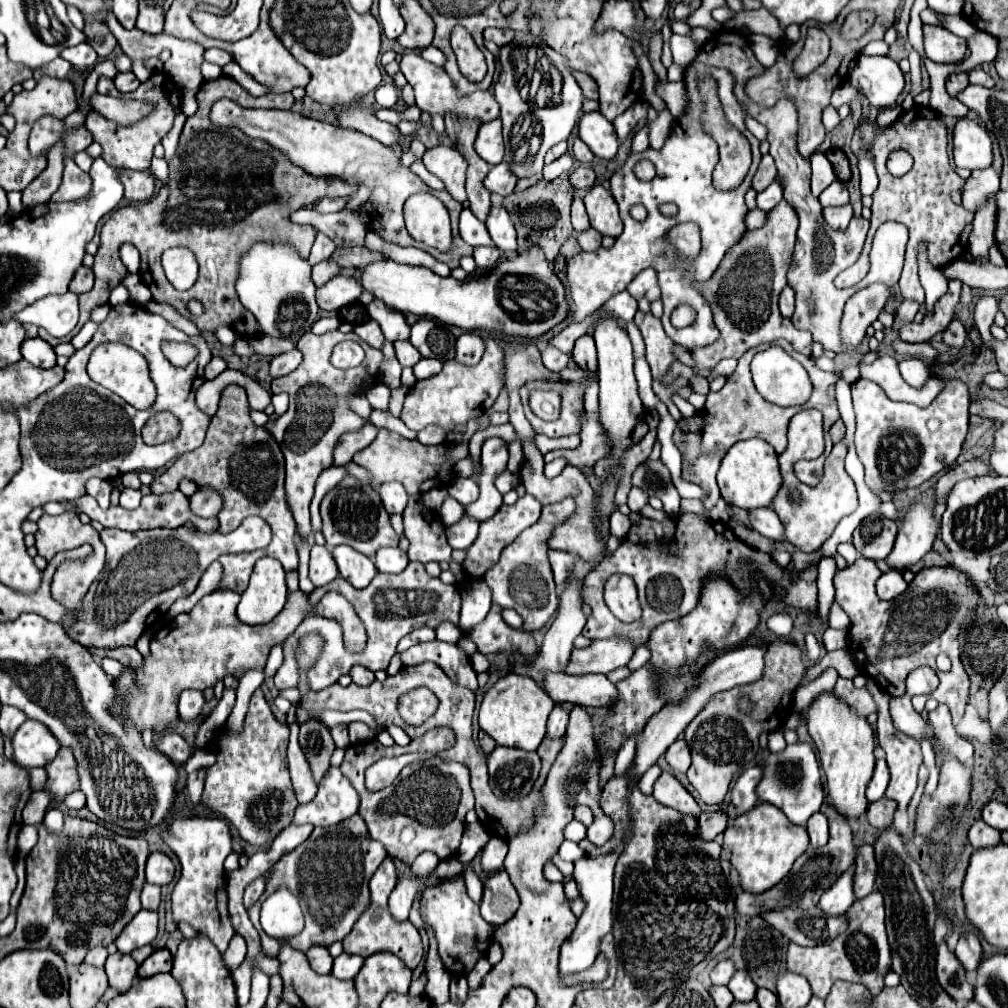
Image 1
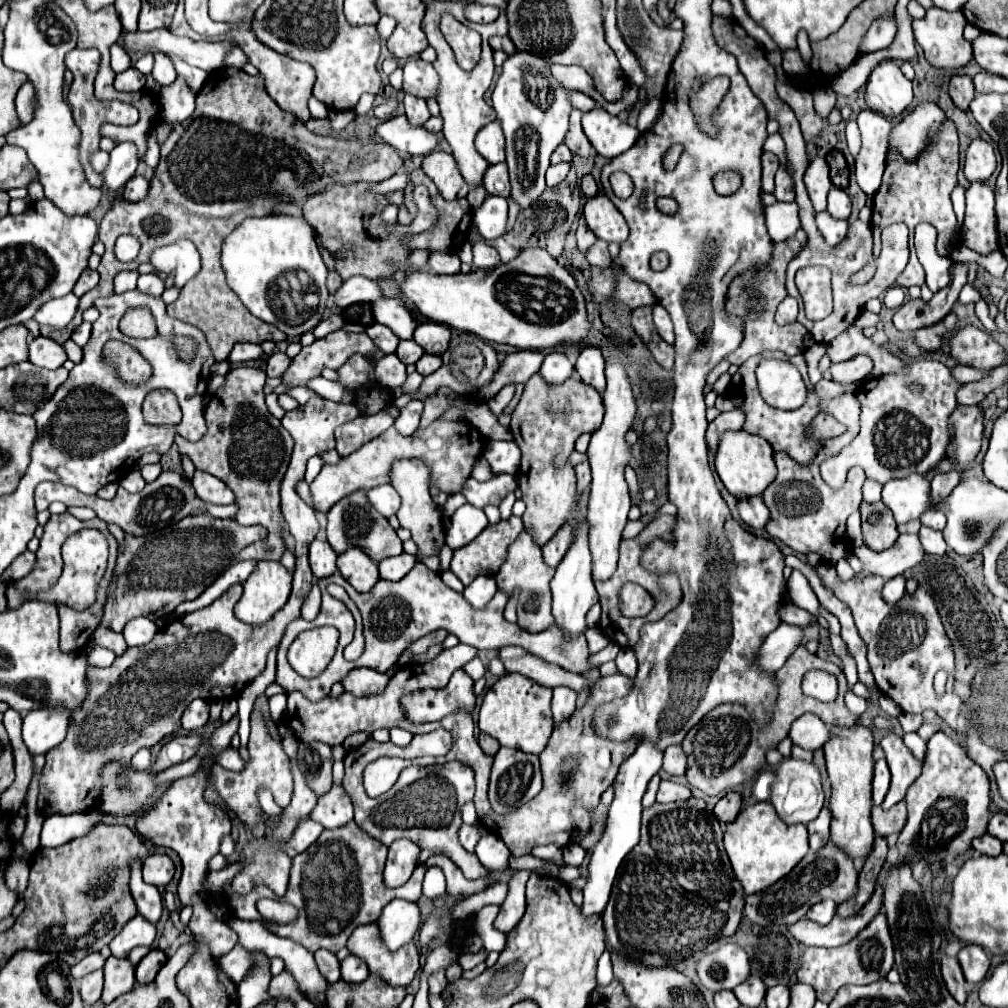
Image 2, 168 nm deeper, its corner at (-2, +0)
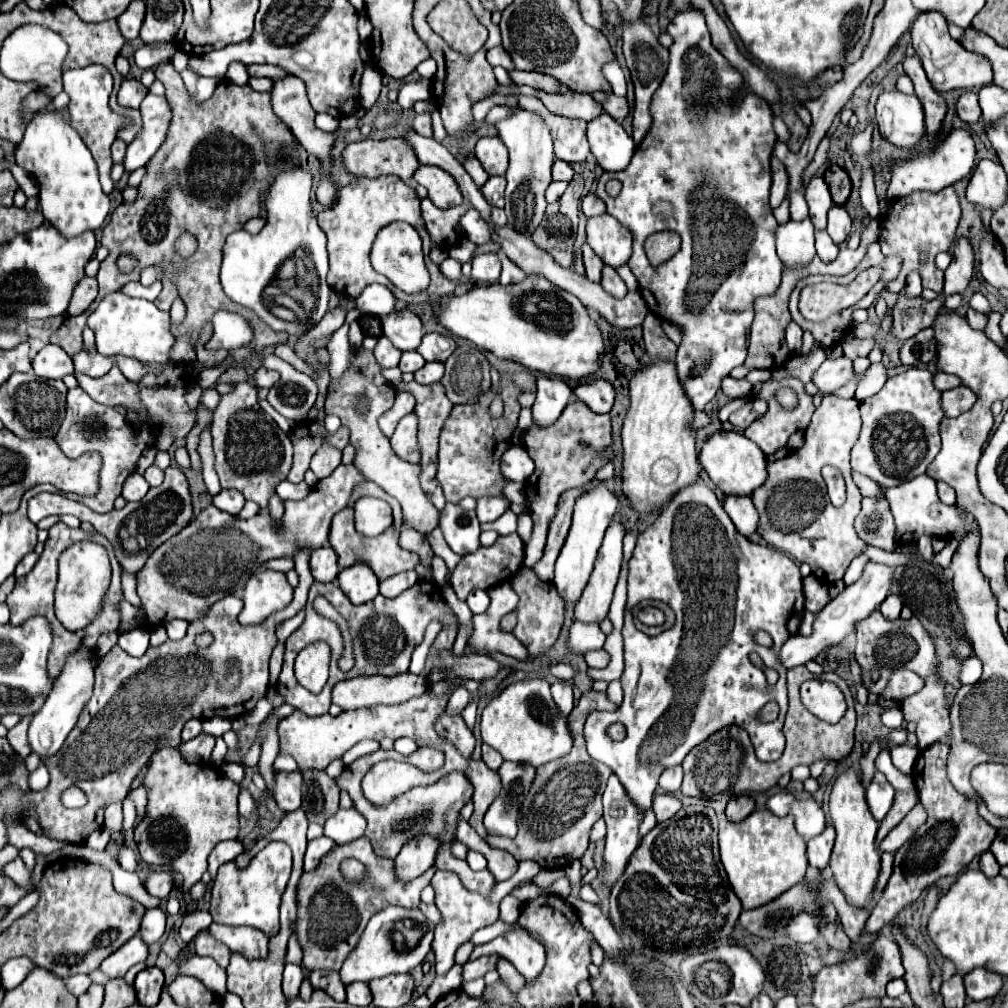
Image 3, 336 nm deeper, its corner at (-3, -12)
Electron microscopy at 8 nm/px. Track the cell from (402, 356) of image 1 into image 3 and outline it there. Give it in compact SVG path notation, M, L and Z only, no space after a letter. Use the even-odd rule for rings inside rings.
M403 352L399 368L401 368L401 372L417 372L419 368L423 368L423 364L425 364L425 360L419 352Z

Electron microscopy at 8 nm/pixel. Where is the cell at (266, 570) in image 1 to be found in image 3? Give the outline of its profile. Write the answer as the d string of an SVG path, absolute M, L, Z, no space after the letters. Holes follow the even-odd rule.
M255 572L255 576L251 576L251 580L247 582L243 600L245 608L239 614L239 622L255 626L273 612L287 608L293 600L293 588L289 586L283 572Z

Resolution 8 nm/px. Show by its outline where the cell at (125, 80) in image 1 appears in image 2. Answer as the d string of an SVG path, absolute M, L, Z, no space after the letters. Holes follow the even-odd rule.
M128 68L116 74L116 80L114 80L114 88L122 92L138 92L144 88L144 84L146 84L146 76L136 68Z

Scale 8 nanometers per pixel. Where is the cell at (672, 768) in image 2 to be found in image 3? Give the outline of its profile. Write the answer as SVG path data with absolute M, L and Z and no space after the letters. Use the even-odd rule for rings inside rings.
M673 766L673 768L665 768L661 778L659 778L659 786L663 788L663 792L677 792L681 788L681 780L683 780L683 768L681 766Z

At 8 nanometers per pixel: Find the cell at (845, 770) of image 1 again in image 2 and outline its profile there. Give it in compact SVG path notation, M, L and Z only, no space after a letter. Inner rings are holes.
M856 724L854 728L832 728L832 738L824 746L828 778L832 784L832 796L830 796L832 836L830 840L838 848L842 848L852 860L856 858L866 860L874 842L874 830L870 822L870 812L874 806L872 804L872 770L874 770L872 750L874 750L872 730L860 724Z

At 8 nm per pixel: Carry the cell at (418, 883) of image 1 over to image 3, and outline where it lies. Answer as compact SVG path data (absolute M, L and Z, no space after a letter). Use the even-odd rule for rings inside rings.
M389 906L389 908L381 910L379 914L375 914L375 916L369 920L369 924L367 924L367 928L365 928L365 932L363 932L359 944L355 946L355 950L351 952L351 956L345 960L345 964L343 964L343 968L341 968L341 980L343 980L343 984L351 984L351 982L357 982L357 980L369 982L369 980L373 980L373 978L383 978L383 976L397 974L397 972L411 972L417 964L421 964L421 962L425 960L427 952L431 950L433 928L427 928L425 936L419 940L419 944L417 944L413 950L401 950L401 952L399 952L399 950L395 950L395 946L393 946L393 940L391 940L389 934L391 934L395 922L405 920L405 918L409 918L409 920L413 920L413 922L417 922L417 924L427 926L427 918L425 918L419 910L407 910L407 908L401 908L401 906Z

